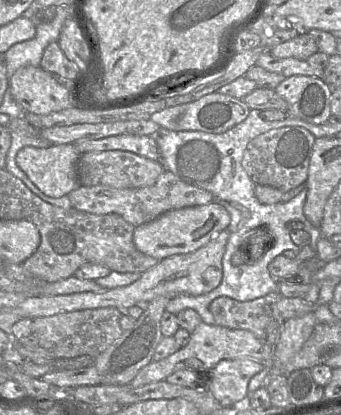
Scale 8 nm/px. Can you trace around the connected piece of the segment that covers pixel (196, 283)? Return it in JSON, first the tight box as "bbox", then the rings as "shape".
{"bbox":[16,230,229,318],"shape":[[[222,230],[206,245],[194,252],[177,254],[160,260],[133,283],[108,289],[104,292],[78,292],[55,296],[27,297],[16,307],[16,313],[22,318],[53,316],[58,313],[85,309],[116,307],[127,309],[139,301],[150,302],[158,296],[173,298],[178,295],[198,296],[215,289],[221,283],[223,270],[222,258],[229,239],[229,230]]]}

